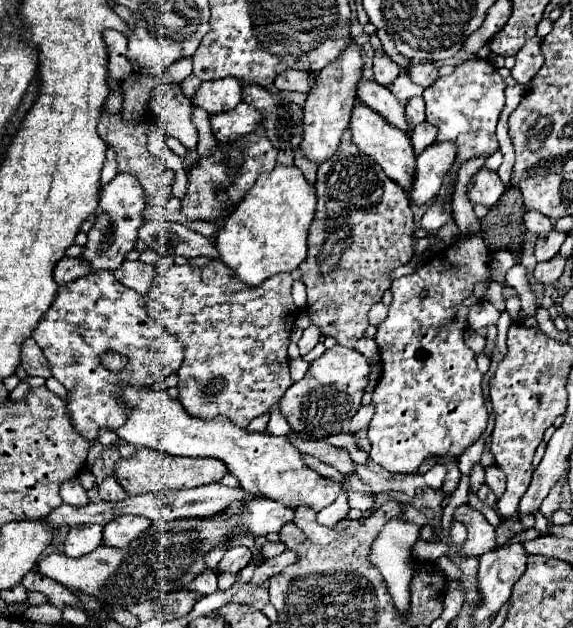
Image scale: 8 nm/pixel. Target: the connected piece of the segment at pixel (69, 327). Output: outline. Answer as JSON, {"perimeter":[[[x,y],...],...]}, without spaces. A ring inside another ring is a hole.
{"perimeter":[[[96,271],[86,277],[80,277],[76,281],[70,281],[60,287],[52,307],[44,313],[36,329],[32,331],[32,339],[38,343],[38,347],[44,351],[44,357],[48,359],[52,377],[56,377],[68,391],[66,395],[66,409],[72,425],[76,431],[94,445],[98,441],[98,435],[102,429],[116,431],[128,421],[130,407],[122,399],[122,389],[124,385],[134,385],[134,387],[152,387],[156,381],[162,381],[166,375],[176,373],[182,357],[184,357],[184,347],[156,323],[148,315],[146,309],[146,299],[144,295],[124,287],[120,281],[116,281],[112,271]],[[106,351],[116,351],[124,353],[128,357],[128,367],[122,373],[110,373],[108,369],[102,367],[100,355]]]}

